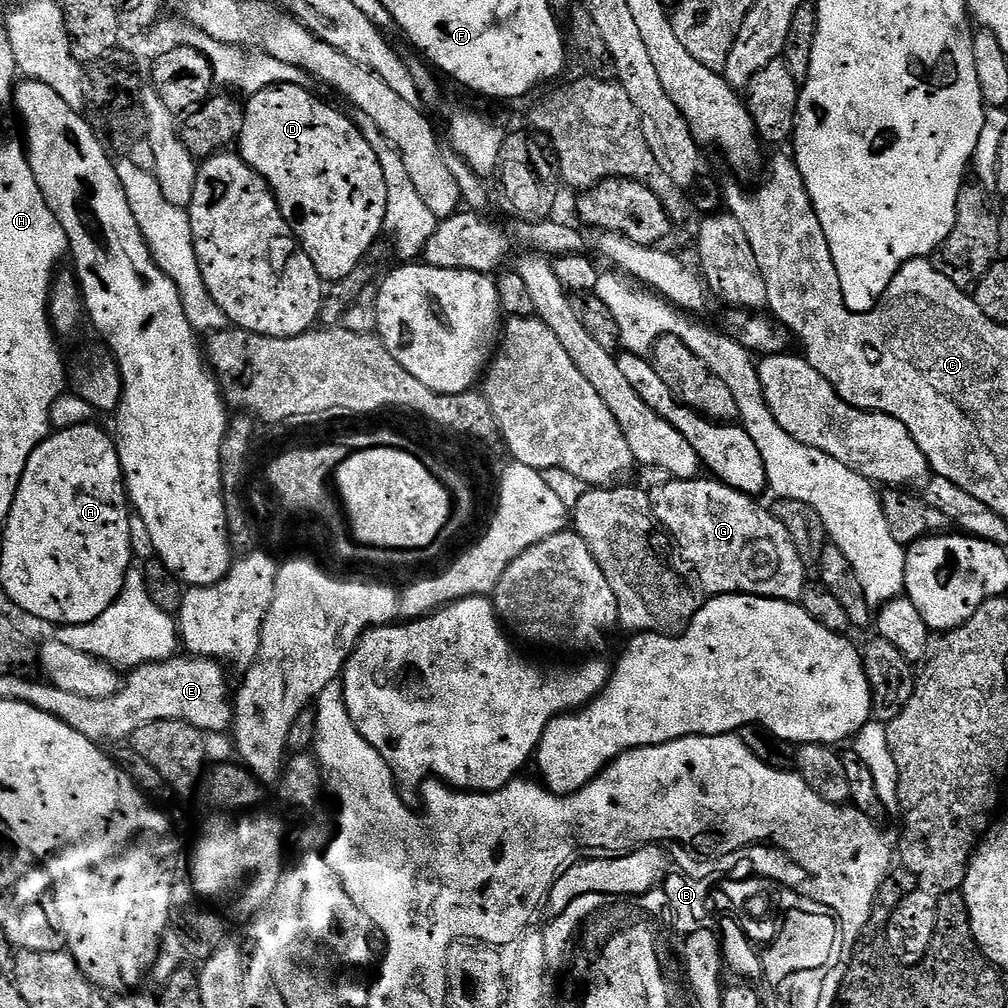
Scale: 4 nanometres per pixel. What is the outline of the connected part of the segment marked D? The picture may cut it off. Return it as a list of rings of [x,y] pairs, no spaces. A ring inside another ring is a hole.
[[[296,82],[275,84],[247,97],[238,155],[268,183],[282,218],[292,227],[292,235],[299,240],[310,262],[314,262],[320,279],[335,282],[352,273],[354,266],[381,239],[386,218],[386,178],[382,178],[378,154],[370,150],[370,142],[362,138],[355,123],[298,85]]]

